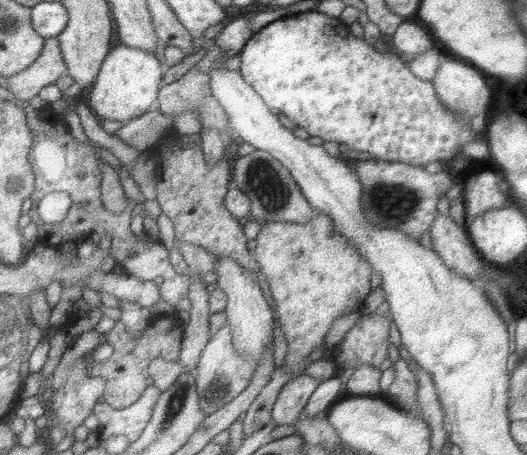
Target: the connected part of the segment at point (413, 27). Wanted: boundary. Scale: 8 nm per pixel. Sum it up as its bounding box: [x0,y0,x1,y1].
[391,21,433,61]

